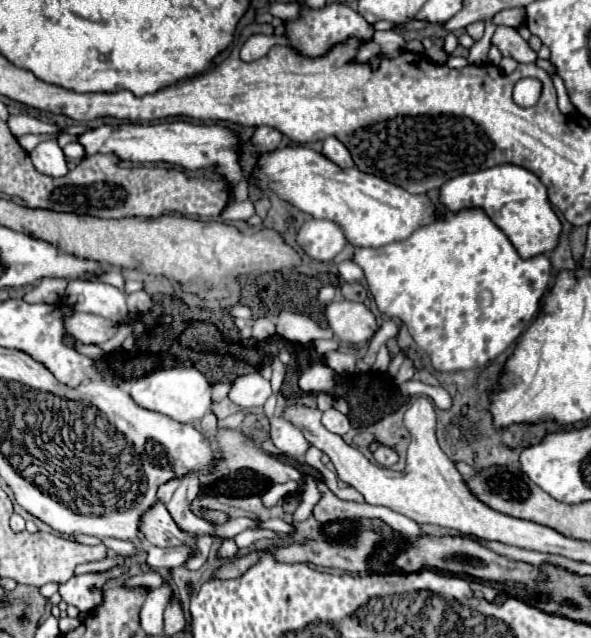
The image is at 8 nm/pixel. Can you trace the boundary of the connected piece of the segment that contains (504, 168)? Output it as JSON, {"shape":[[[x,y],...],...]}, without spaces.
{"shape":[[[509,163],[449,179],[441,187],[441,203],[445,203],[451,211],[465,207],[485,209],[491,221],[509,237],[523,259],[533,259],[537,255],[553,251],[563,231],[563,225],[553,211],[553,205],[549,203],[549,193],[545,191],[541,179],[537,179],[537,175],[531,171],[525,171],[525,167]]]}

